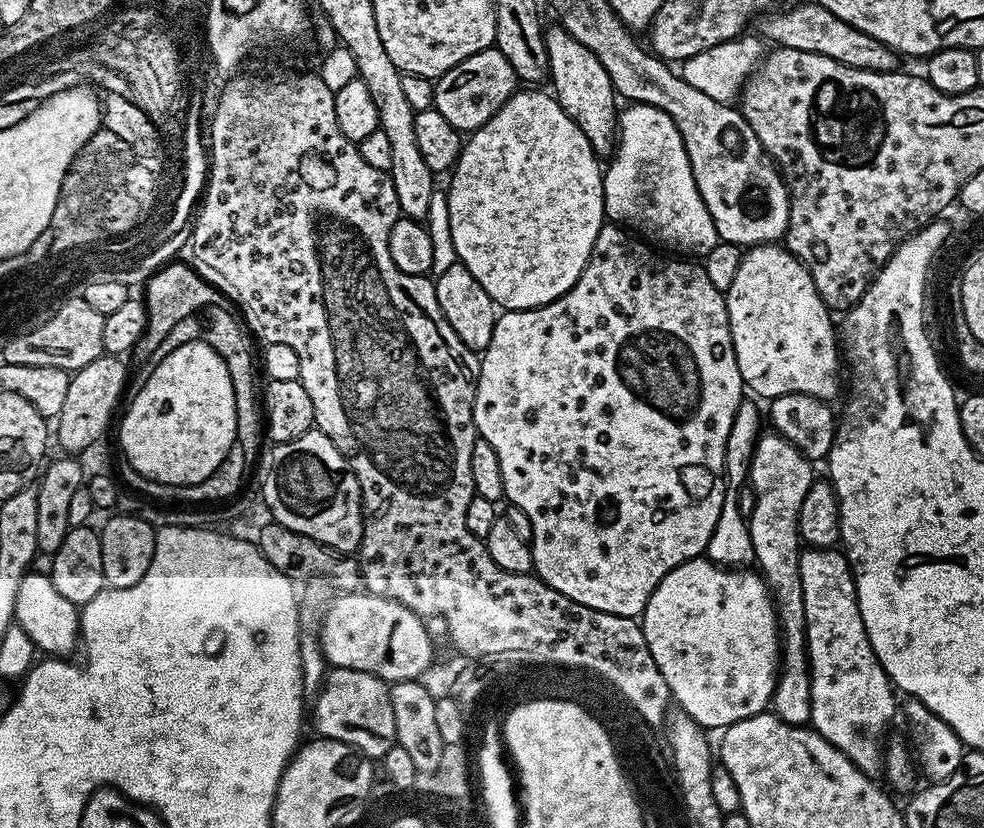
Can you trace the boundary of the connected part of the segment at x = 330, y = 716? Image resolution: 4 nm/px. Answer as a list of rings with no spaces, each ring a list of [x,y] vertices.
[[[332,668],[324,677],[324,684],[320,692],[314,697],[313,706],[310,708],[310,724],[316,727],[315,735],[325,740],[337,740],[349,744],[351,748],[361,752],[369,758],[383,758],[386,750],[397,747],[396,727],[394,726],[394,706],[390,702],[390,688],[385,681],[374,674],[366,674],[362,670],[349,668]]]

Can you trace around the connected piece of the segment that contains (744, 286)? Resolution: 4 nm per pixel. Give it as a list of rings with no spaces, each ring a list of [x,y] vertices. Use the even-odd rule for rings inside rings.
[[[776,242],[749,247],[744,252],[742,262],[738,266],[738,275],[735,276],[734,283],[730,285],[730,290],[726,293],[726,303],[728,306],[728,325],[732,335],[732,345],[738,362],[738,370],[744,379],[744,387],[749,393],[757,392],[757,394],[752,394],[757,397],[768,396],[767,398],[775,398],[782,394],[810,394],[819,400],[835,401],[835,396],[840,392],[840,364],[842,368],[842,348],[838,343],[838,328],[837,325],[836,328],[832,325],[833,313],[822,302],[806,266],[793,252],[789,252],[787,247]]]

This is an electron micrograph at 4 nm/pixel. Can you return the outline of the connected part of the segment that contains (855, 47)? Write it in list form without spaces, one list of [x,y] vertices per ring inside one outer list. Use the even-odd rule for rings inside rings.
[[[797,2],[783,12],[761,15],[755,24],[755,31],[765,41],[773,40],[773,45],[782,48],[822,54],[826,58],[834,58],[834,62],[842,62],[851,68],[868,68],[871,72],[891,72],[897,67],[898,53],[893,48],[878,42],[878,38],[870,38],[870,34],[862,34],[862,30],[850,26],[850,22],[842,22],[842,18],[830,14],[830,10],[819,2]]]

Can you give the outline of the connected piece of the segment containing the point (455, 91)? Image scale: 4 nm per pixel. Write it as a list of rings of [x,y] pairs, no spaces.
[[[493,46],[482,50],[478,54],[470,54],[458,66],[446,70],[435,81],[436,85],[436,103],[435,107],[454,126],[456,131],[461,134],[471,134],[476,129],[481,128],[502,106],[506,101],[518,91],[518,81],[514,74],[514,66],[502,58],[499,50]]]

